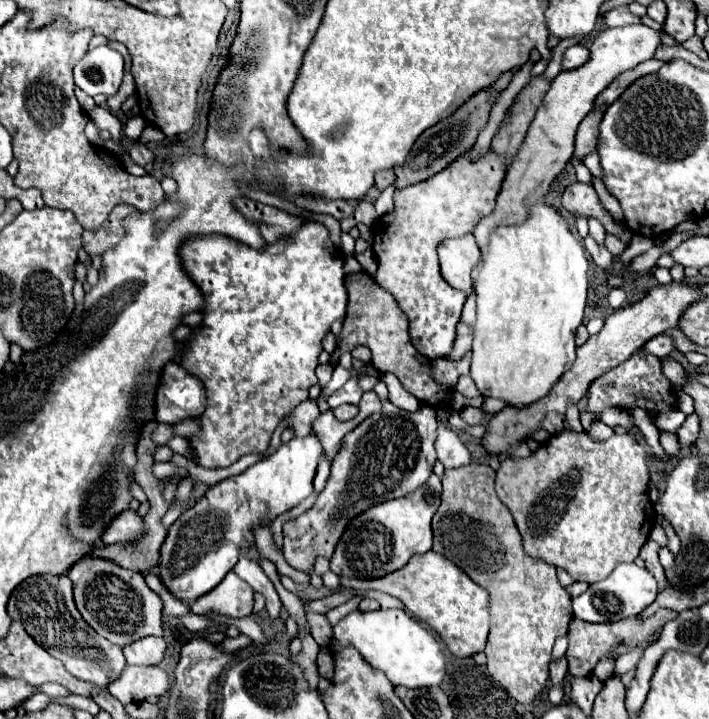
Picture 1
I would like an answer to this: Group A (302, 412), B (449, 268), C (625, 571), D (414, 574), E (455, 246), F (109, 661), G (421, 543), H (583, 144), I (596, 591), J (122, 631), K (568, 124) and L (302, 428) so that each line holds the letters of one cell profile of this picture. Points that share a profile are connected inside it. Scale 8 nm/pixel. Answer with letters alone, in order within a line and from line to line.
A L
B E
C I
D
F
G
H
J
K

